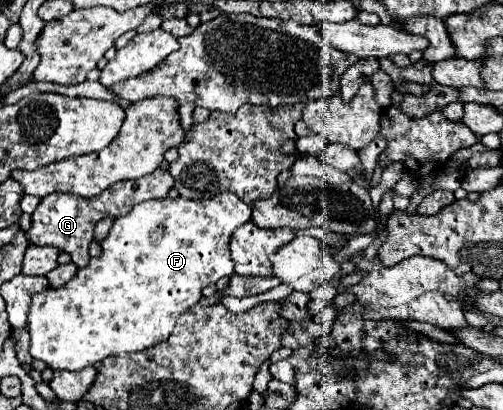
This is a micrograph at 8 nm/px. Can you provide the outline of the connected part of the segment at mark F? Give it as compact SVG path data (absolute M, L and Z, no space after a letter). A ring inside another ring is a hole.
M221 192L209 200L185 200L185 198L151 198L143 204L133 206L133 210L125 216L119 216L113 220L113 226L109 230L109 234L101 240L101 256L91 258L89 266L79 268L77 274L63 286L59 288L47 288L45 292L33 294L31 298L31 306L29 306L29 316L27 316L27 332L31 336L31 346L29 346L29 354L35 360L41 360L47 364L47 368L51 370L81 370L85 366L95 366L97 362L105 360L107 356L119 356L119 354L131 354L131 352L139 352L145 350L149 346L155 346L159 342L165 342L175 326L175 320L179 318L179 314L183 314L185 310L189 310L191 306L195 306L201 298L201 290L209 284L215 284L219 278L223 276L231 276L233 274L233 260L231 260L231 252L229 252L229 240L235 228L239 228L241 224L251 220L251 208L239 200L233 192Z

